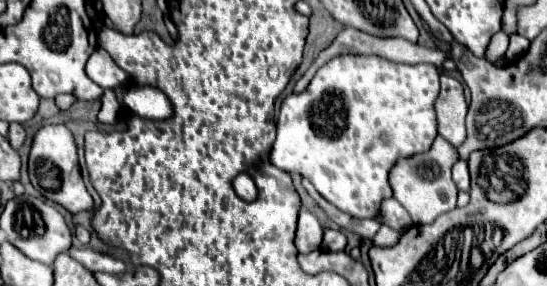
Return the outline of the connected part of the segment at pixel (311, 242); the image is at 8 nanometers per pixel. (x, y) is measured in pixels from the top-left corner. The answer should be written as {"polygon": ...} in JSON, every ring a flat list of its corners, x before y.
{"polygon":[[305,208,299,210,297,218,297,234,295,234,295,246,301,254,309,254,317,250,322,244,323,228,319,220]]}

